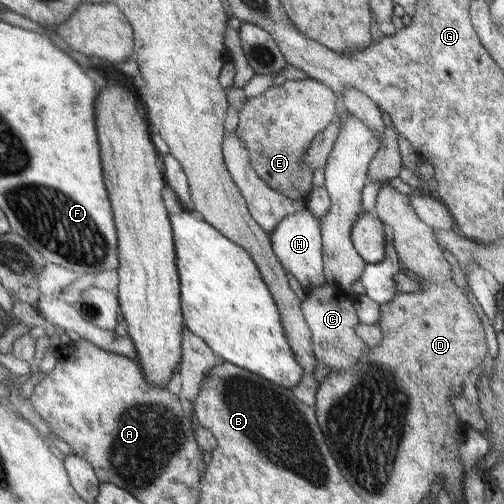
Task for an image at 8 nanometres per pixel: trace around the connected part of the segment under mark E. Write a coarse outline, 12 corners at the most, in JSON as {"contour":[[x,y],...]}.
{"contour":[[287,80],[248,98],[234,132],[250,166],[292,200],[302,158],[338,114],[328,85]]}

